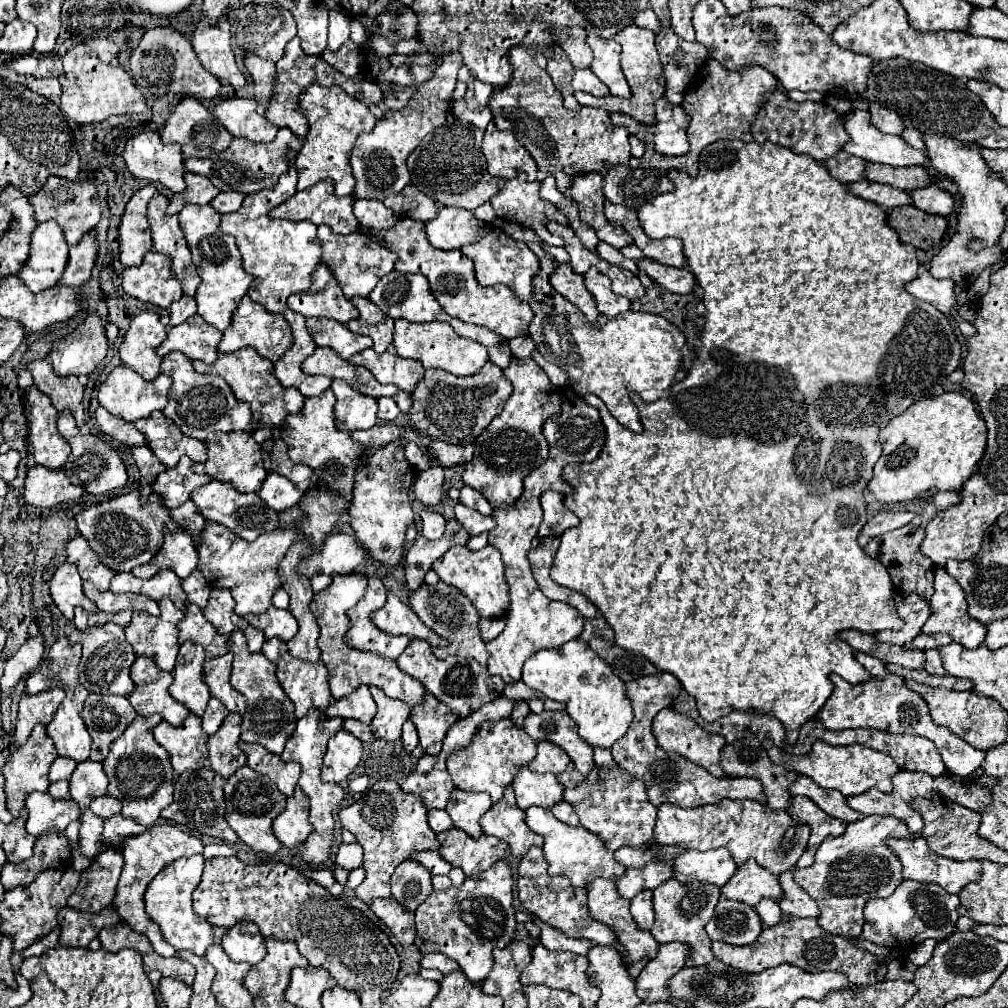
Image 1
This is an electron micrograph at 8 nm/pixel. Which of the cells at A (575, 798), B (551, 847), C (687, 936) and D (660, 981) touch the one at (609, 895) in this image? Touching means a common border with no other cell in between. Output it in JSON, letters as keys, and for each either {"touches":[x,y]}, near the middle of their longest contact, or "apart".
{"A":"apart","B":{"touches":[601,878]},"C":{"touches":[653,937]},"D":{"touches":[656,953]}}

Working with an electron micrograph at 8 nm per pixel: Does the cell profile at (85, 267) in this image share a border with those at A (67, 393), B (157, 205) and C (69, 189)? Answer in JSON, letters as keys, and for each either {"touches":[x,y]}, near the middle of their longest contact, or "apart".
{"A":"apart","B":"apart","C":{"touches":[81,238]}}

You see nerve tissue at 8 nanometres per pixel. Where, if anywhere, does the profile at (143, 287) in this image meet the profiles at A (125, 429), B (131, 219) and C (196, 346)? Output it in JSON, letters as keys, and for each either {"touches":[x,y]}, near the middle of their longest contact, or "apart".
{"A":"apart","B":{"touches":[140,262]},"C":"apart"}

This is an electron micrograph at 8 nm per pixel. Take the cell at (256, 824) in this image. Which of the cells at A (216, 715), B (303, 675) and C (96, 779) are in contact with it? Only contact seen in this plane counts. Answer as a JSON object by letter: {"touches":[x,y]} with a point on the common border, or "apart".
{"A":"apart","B":"apart","C":"apart"}

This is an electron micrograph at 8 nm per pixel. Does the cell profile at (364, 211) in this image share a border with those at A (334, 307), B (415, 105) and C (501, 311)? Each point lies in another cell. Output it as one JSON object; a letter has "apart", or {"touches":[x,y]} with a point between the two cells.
{"A":"apart","B":{"touches":[369,198]},"C":{"touches":[378,230]}}

